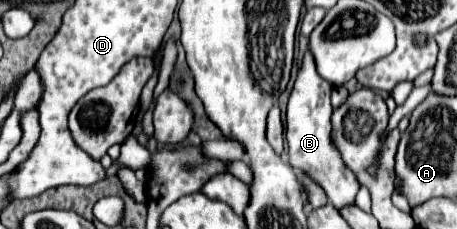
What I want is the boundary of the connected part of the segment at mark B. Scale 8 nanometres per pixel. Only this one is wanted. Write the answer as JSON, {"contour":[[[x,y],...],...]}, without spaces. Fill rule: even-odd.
{"contour":[[[310,53],[304,55],[302,69],[296,77],[294,89],[290,93],[288,101],[288,111],[286,111],[286,141],[288,141],[288,155],[290,155],[290,165],[306,175],[310,175],[326,193],[328,201],[340,209],[348,203],[354,203],[354,197],[358,193],[358,179],[354,173],[344,165],[342,157],[338,155],[338,149],[334,147],[330,139],[332,123],[332,105],[330,105],[330,91],[332,85],[326,83],[318,73],[316,73],[316,63]]]}

